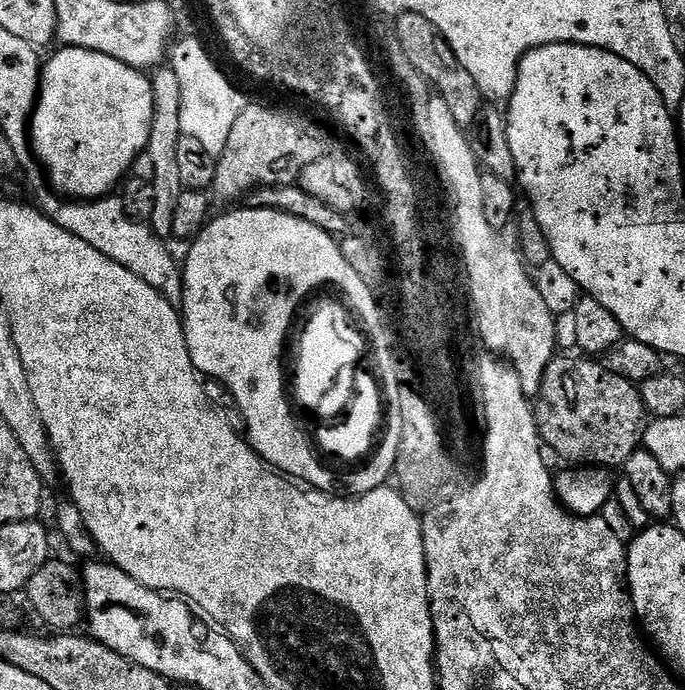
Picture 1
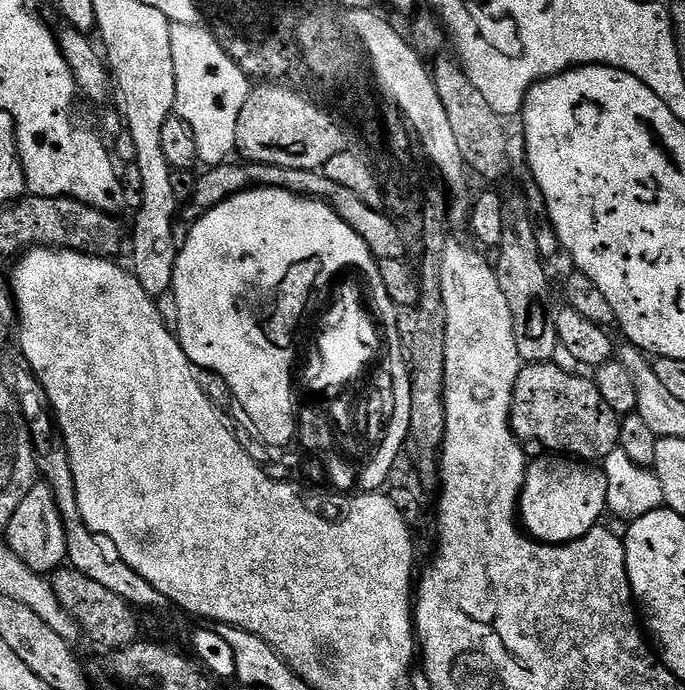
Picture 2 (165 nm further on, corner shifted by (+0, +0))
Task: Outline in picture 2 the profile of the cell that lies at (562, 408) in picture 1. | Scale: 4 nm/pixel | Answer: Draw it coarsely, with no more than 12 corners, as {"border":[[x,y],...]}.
{"border":[[556,362],[525,363],[513,433],[592,462],[600,395]]}

